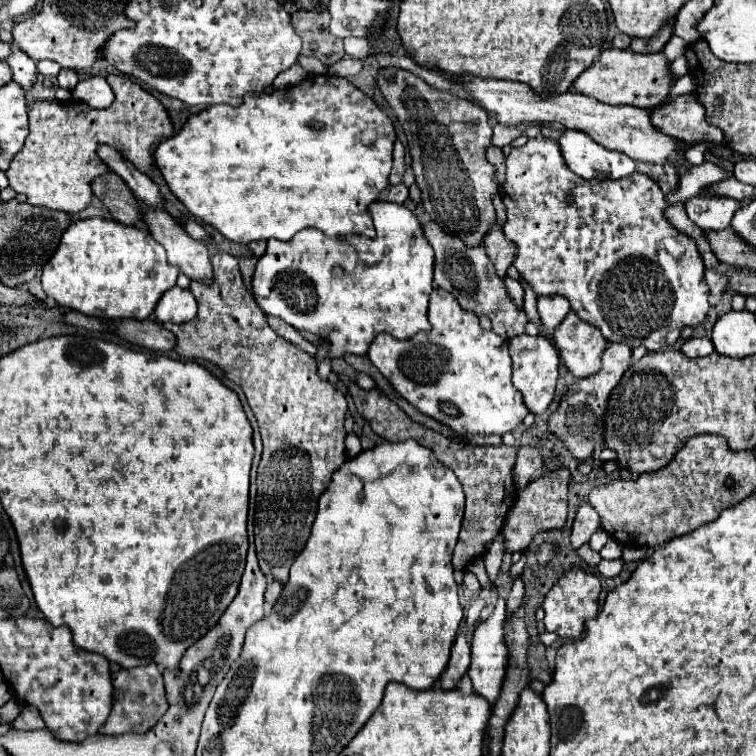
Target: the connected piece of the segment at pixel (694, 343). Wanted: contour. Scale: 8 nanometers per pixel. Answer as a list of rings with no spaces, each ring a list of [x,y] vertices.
[[[698,337],[698,339],[688,339],[688,343],[684,343],[680,347],[680,351],[686,357],[704,357],[704,355],[712,353],[714,347],[712,347],[712,341],[708,337]]]

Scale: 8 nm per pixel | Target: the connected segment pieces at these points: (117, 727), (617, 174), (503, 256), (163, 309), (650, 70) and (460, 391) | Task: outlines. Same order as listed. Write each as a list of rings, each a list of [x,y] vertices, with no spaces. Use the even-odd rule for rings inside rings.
[[[152,663],[148,667],[138,669],[120,669],[112,675],[114,683],[114,707],[106,721],[106,725],[100,729],[104,735],[120,735],[120,733],[144,733],[154,727],[154,723],[166,713],[168,703],[164,695],[164,683],[162,673]]]
[[[568,129],[560,139],[562,155],[568,167],[586,179],[620,179],[636,169],[636,163],[628,155],[608,151],[594,139],[588,139],[584,131]]]
[[[494,227],[486,237],[484,237],[484,249],[488,259],[492,261],[496,275],[504,277],[508,265],[512,265],[512,255],[516,253],[516,247],[512,247],[512,243],[508,243],[508,239],[504,239],[504,233],[500,227]]]
[[[88,217],[70,223],[64,231],[58,249],[44,265],[42,287],[56,305],[90,317],[128,317],[142,321],[148,319],[156,307],[154,315],[160,323],[186,323],[196,317],[196,299],[190,289],[176,285],[178,273],[180,271],[166,261],[164,247],[156,243],[148,231],[104,217]]]
[[[606,49],[600,57],[572,83],[572,87],[588,97],[594,97],[600,103],[608,105],[634,105],[640,109],[654,109],[670,93],[672,81],[668,77],[668,59],[664,53],[652,55],[638,55],[632,51],[620,49]]]
[[[444,289],[430,295],[428,319],[432,323],[428,333],[420,331],[406,341],[380,333],[372,341],[368,357],[378,371],[418,411],[446,423],[458,435],[504,435],[520,425],[530,411],[512,385],[508,343],[494,331],[484,331],[478,317],[464,311]]]

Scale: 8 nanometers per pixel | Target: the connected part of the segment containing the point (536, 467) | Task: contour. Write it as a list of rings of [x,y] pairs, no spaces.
[[[520,447],[518,459],[514,465],[514,479],[518,483],[518,489],[524,489],[526,483],[530,483],[542,469],[542,457],[540,451],[532,447]]]

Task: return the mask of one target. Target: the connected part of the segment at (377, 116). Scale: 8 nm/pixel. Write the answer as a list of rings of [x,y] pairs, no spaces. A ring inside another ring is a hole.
[[[310,75],[302,83],[278,91],[264,91],[264,93],[248,93],[244,97],[244,103],[240,107],[228,107],[228,105],[212,105],[204,109],[198,115],[192,115],[188,123],[172,137],[164,139],[156,151],[154,151],[154,163],[164,175],[166,183],[170,185],[172,193],[186,205],[186,209],[200,217],[204,223],[212,225],[218,229],[226,239],[238,241],[238,243],[250,243],[256,239],[284,239],[288,241],[294,233],[306,229],[306,227],[316,227],[324,231],[326,235],[350,235],[350,233],[360,233],[366,237],[374,235],[372,227],[372,217],[368,207],[380,199],[380,193],[388,187],[388,177],[392,169],[392,149],[396,141],[396,129],[390,117],[378,109],[378,105],[366,97],[356,85],[352,85],[346,77],[336,77],[336,75]],[[362,127],[374,127],[378,133],[378,139],[374,145],[366,147],[360,141],[360,131]]]

